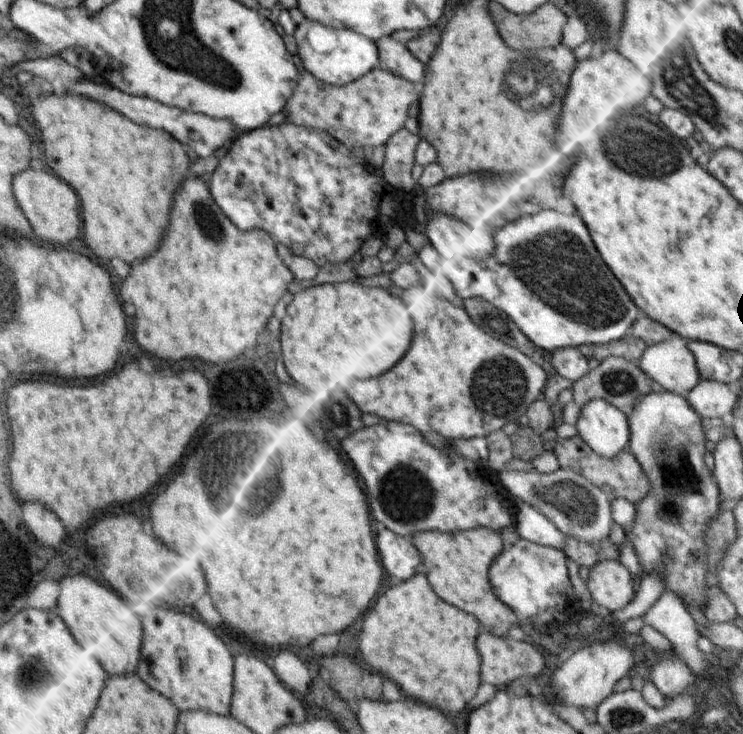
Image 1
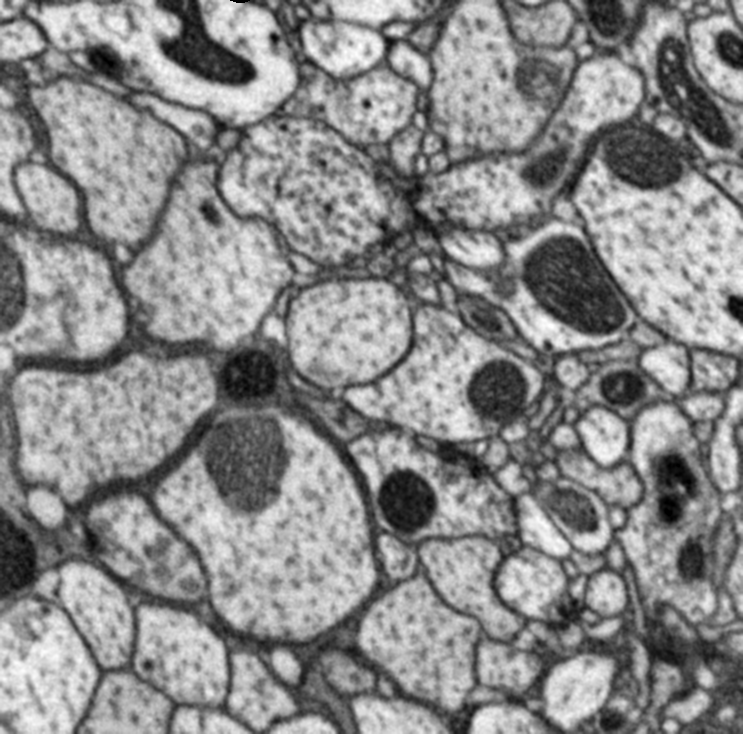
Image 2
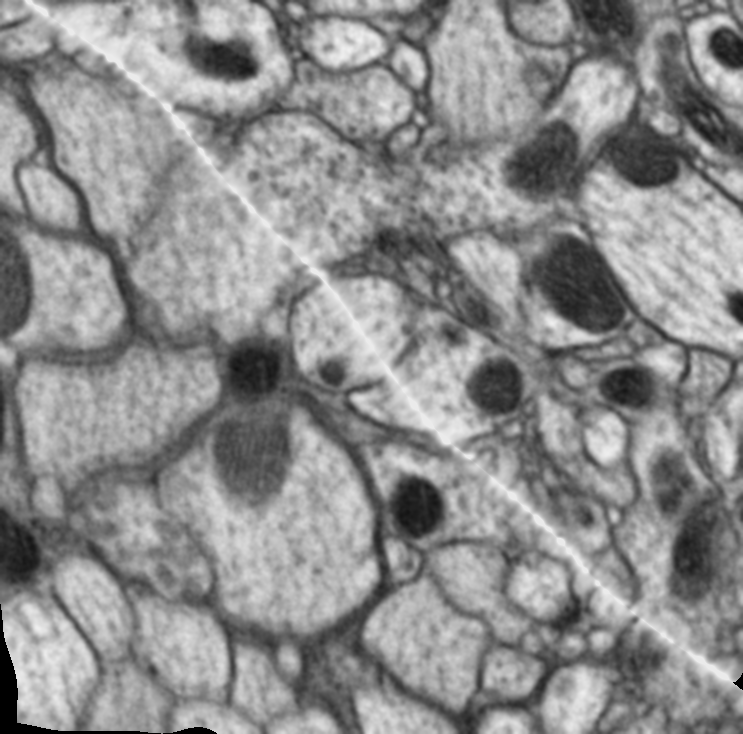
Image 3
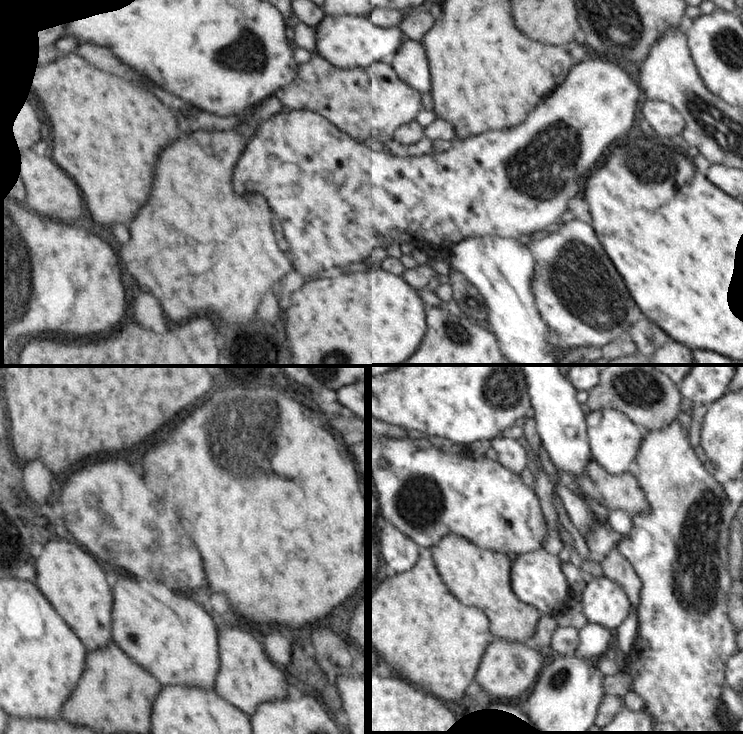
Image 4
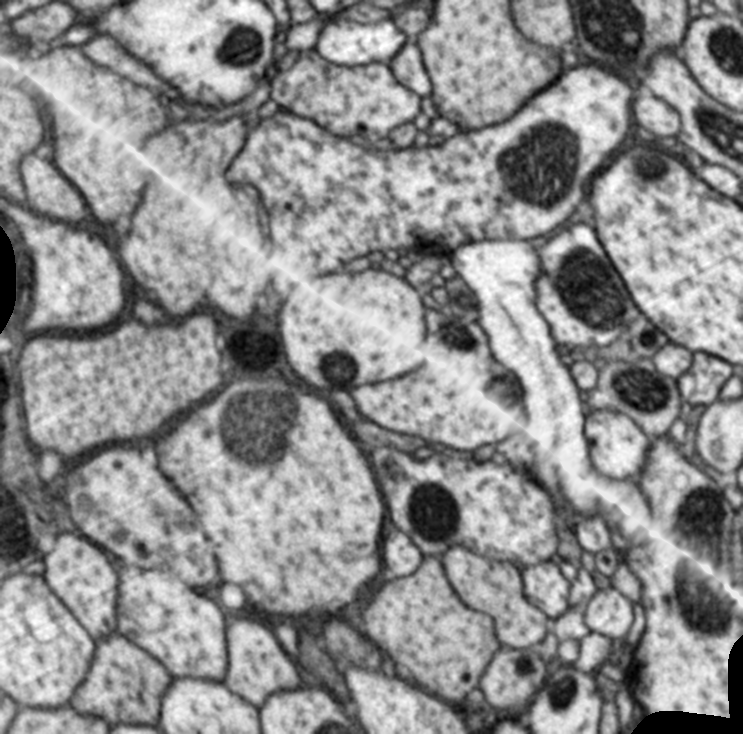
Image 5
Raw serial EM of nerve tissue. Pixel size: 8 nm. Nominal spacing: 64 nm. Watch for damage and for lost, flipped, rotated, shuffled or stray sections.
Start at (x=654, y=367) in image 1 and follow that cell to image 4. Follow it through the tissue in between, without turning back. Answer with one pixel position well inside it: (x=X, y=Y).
(x=674, y=358)

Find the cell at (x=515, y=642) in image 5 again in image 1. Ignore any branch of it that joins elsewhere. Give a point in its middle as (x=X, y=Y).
(x=457, y=564)

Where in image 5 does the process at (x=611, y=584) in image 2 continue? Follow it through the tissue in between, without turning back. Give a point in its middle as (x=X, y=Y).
(x=610, y=613)

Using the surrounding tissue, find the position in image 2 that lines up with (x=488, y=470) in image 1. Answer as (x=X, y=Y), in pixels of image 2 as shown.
(x=484, y=474)

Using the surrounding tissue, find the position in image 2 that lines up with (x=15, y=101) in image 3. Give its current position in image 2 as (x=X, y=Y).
(x=12, y=98)

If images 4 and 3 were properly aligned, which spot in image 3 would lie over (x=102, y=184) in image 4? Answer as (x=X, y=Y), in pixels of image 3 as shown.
(x=101, y=190)

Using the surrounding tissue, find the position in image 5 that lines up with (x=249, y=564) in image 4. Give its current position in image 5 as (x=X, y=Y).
(x=261, y=566)

